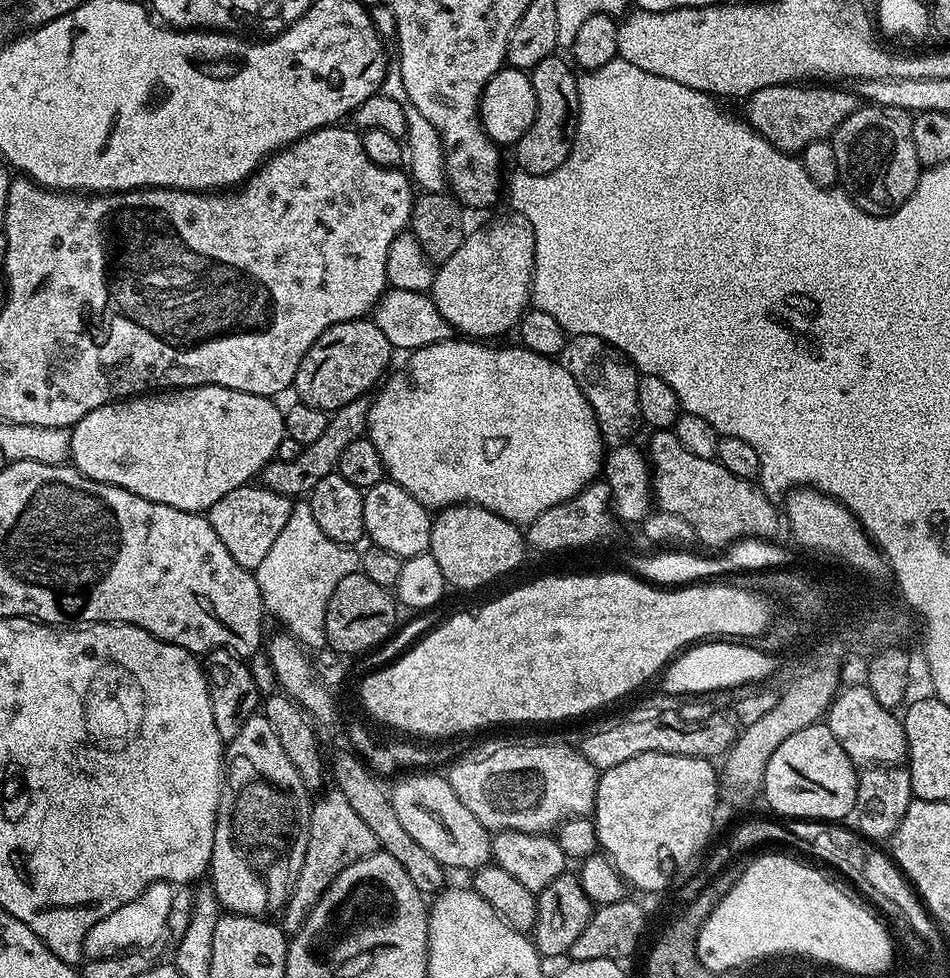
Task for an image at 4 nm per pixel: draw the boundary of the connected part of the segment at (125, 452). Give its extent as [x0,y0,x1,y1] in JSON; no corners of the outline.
[70,384,286,514]

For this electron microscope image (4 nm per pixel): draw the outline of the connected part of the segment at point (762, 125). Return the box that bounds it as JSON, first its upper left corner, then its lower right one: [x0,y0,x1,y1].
[746,84,858,154]

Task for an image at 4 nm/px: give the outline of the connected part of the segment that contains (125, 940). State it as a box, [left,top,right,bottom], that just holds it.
[83,880,175,959]

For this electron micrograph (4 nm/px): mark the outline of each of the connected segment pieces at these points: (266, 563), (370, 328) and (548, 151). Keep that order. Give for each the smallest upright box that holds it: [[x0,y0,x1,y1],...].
[[254,502,360,649],[294,318,392,414],[514,54,580,176]]

